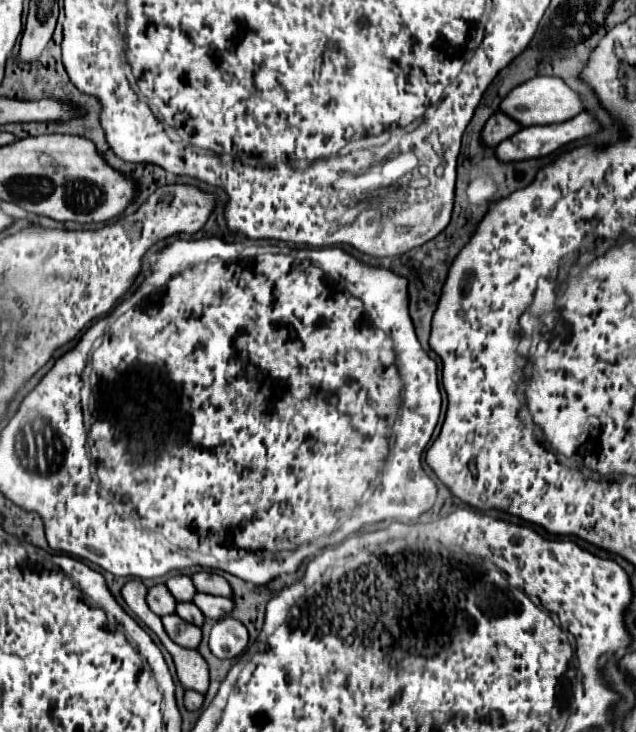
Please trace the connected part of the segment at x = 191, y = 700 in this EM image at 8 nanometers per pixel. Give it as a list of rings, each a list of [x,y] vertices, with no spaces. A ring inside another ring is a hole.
[[[185,690],[183,702],[185,702],[185,708],[187,708],[187,710],[197,710],[197,708],[201,708],[201,704],[203,704],[203,694],[193,692],[193,690]]]

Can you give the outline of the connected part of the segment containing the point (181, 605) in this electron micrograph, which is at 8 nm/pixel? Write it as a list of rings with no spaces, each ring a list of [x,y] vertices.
[[[177,602],[177,608],[175,608],[175,614],[179,618],[183,618],[185,622],[191,622],[195,626],[201,626],[205,616],[201,614],[201,610],[197,606],[193,606],[193,602]]]

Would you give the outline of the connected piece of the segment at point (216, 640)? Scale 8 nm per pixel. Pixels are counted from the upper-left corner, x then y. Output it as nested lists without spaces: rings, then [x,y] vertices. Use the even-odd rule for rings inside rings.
[[[225,616],[217,620],[215,626],[211,628],[209,648],[217,658],[235,658],[243,652],[247,640],[249,640],[247,628],[239,620]]]

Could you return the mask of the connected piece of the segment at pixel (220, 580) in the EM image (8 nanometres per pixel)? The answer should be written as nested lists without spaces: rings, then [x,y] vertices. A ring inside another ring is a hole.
[[[195,572],[191,576],[191,580],[195,582],[197,592],[205,592],[205,594],[215,594],[215,596],[231,596],[231,586],[227,584],[227,580],[215,572]]]

